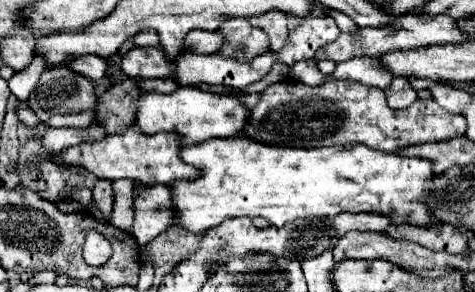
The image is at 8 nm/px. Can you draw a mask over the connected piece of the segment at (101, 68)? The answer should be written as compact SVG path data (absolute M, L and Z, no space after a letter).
M87 54L87 56L75 58L75 60L71 62L71 68L77 70L77 72L81 72L81 74L85 74L85 76L91 78L93 82L97 82L97 80L105 74L105 70L107 70L107 60L103 60L103 58L99 58L99 56Z

